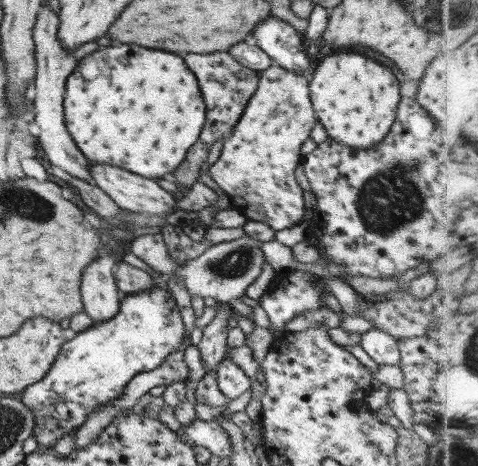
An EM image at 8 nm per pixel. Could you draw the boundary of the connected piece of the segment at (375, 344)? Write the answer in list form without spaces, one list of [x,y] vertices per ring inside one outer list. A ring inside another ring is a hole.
[[[373,328],[361,334],[360,346],[379,366],[395,365],[400,360],[398,341],[380,329]]]

